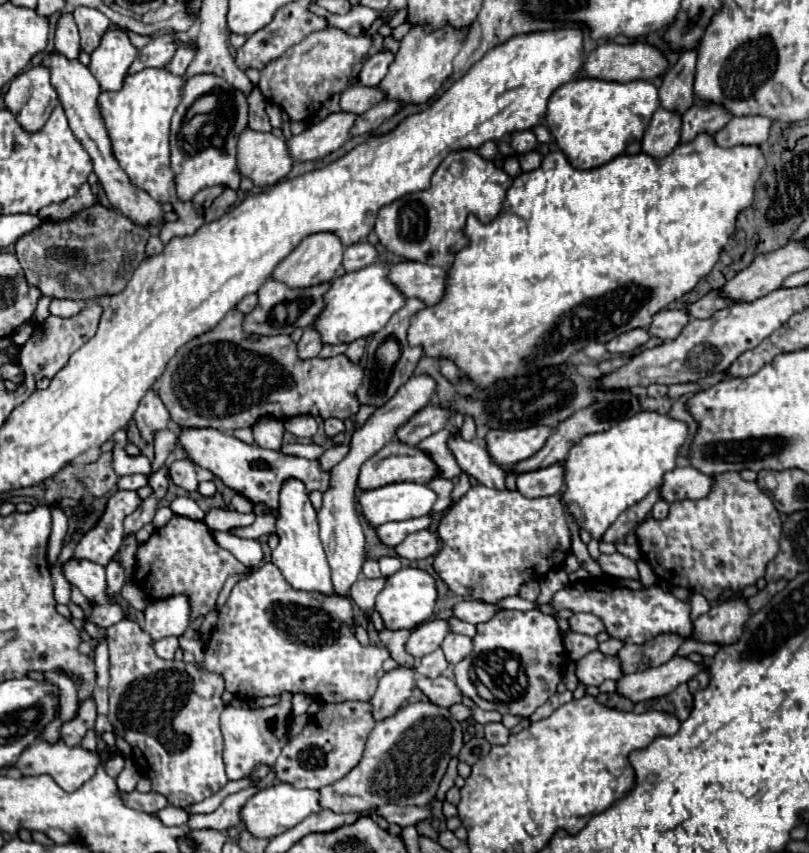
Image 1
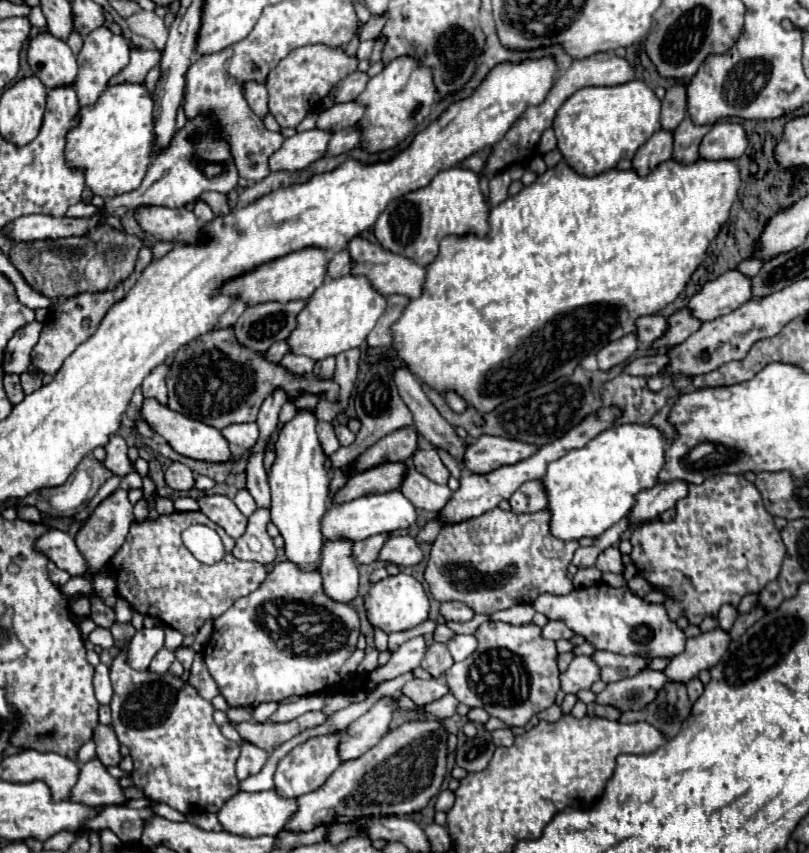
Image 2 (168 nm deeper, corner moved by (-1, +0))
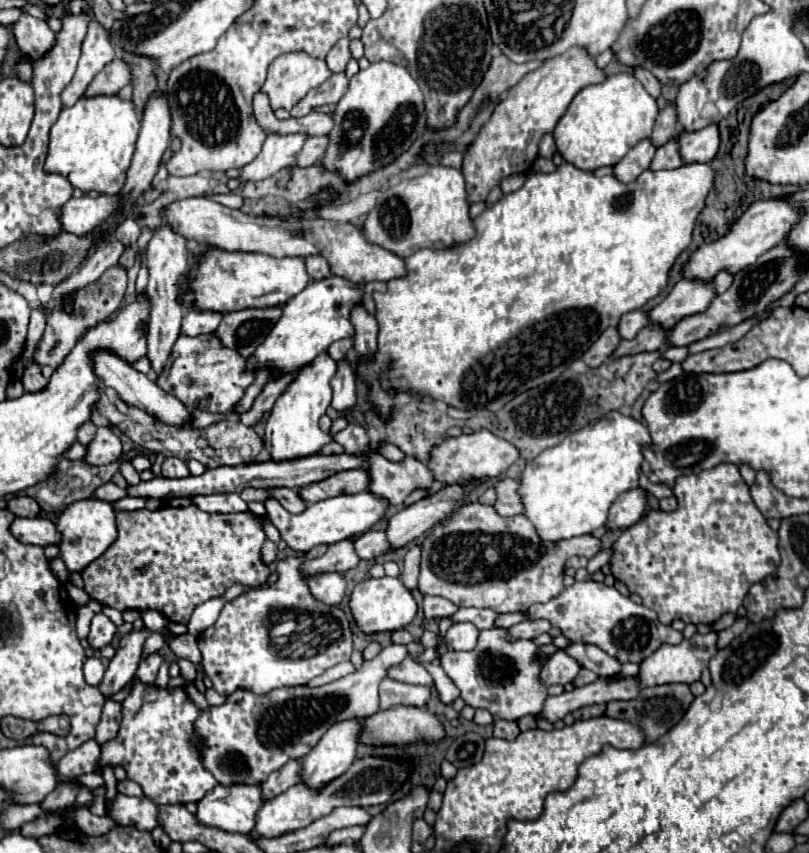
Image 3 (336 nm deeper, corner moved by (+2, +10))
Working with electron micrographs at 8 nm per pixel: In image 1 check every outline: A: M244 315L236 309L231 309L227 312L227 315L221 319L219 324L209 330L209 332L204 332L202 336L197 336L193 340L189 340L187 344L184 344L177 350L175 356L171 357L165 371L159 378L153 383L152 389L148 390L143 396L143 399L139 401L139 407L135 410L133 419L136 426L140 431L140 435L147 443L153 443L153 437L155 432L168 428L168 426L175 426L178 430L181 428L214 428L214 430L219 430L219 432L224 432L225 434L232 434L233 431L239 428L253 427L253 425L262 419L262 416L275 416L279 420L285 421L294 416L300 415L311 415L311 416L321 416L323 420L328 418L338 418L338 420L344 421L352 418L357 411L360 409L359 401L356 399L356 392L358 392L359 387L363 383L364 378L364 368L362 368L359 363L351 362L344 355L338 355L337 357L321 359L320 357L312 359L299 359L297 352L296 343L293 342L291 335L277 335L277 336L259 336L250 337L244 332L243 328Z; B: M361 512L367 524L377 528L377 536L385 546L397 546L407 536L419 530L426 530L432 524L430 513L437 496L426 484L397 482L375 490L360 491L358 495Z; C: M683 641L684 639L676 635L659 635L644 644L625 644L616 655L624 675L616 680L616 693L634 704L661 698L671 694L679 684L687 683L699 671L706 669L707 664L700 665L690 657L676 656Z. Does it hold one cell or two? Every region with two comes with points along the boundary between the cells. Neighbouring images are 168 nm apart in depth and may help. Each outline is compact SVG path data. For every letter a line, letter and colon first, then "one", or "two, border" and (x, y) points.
A: two, border (152, 389), (165, 405), (171, 423)
B: two, border (428, 515), (386, 521), (376, 527)
C: two, border (675, 656), (665, 663), (624, 675)

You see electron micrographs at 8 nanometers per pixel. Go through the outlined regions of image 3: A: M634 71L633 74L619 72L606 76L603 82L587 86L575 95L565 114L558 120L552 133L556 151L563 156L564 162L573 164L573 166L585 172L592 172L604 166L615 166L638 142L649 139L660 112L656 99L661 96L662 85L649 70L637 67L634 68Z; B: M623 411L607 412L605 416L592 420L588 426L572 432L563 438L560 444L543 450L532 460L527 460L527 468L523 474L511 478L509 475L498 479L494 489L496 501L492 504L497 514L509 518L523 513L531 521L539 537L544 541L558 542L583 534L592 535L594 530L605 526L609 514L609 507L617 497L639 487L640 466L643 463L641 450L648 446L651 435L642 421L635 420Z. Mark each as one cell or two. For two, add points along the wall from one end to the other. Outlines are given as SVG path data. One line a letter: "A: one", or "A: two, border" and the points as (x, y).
A: two, border (634, 73), (634, 77), (655, 99)
B: two, border (517, 477), (517, 492), (522, 512)

